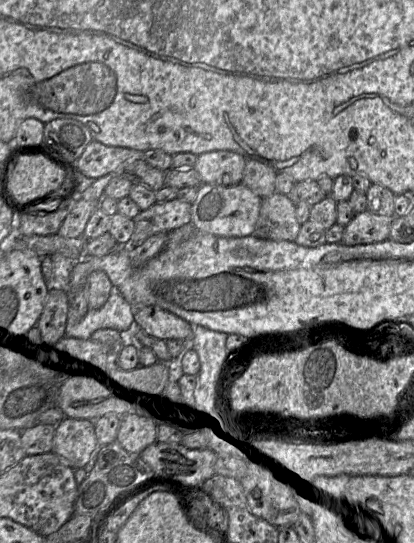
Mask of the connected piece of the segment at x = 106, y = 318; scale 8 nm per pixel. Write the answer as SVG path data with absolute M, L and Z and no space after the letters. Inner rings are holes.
M113 288L107 302L99 309L90 310L75 324L67 324L66 336L92 338L95 331L100 329L115 329L128 336L131 335L135 328L135 311L118 290Z

